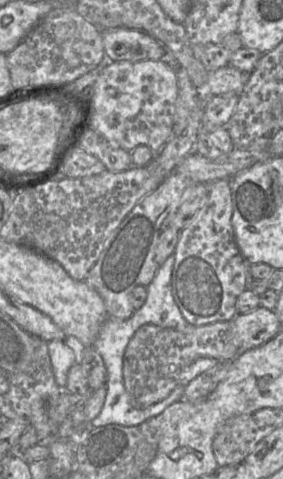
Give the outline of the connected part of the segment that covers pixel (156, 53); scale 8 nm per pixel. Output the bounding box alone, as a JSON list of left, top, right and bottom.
[101,27,165,61]

